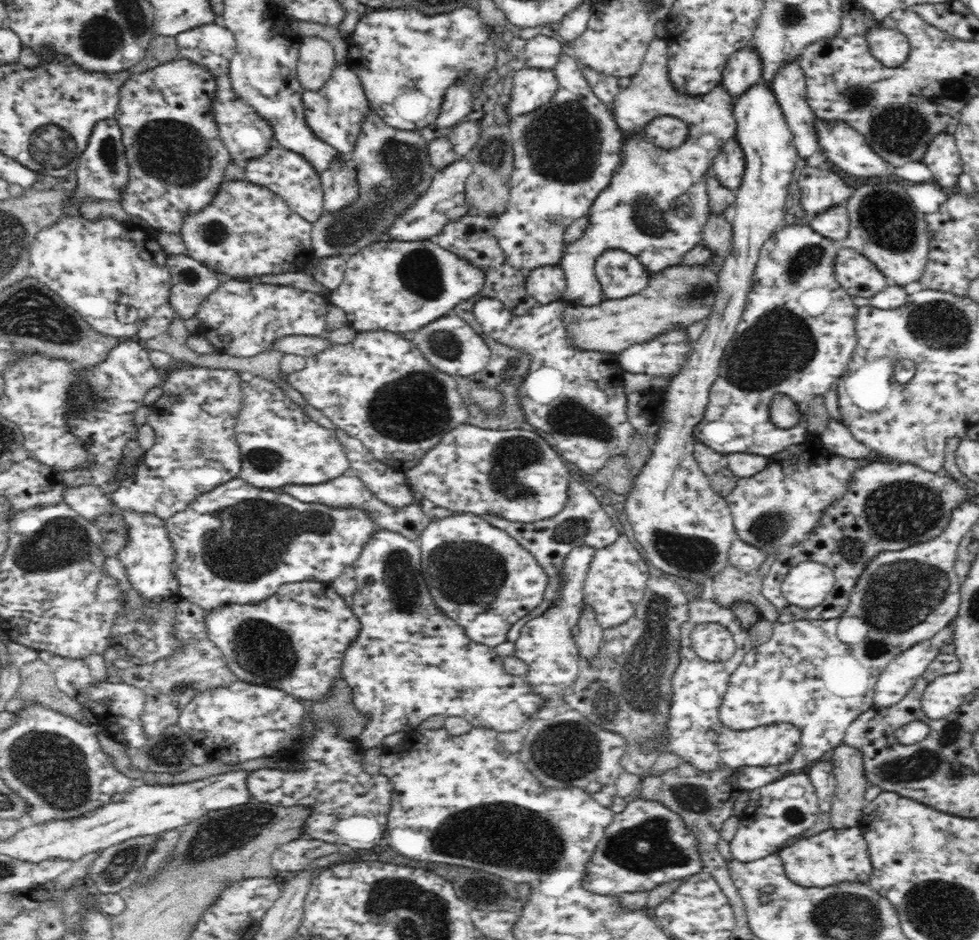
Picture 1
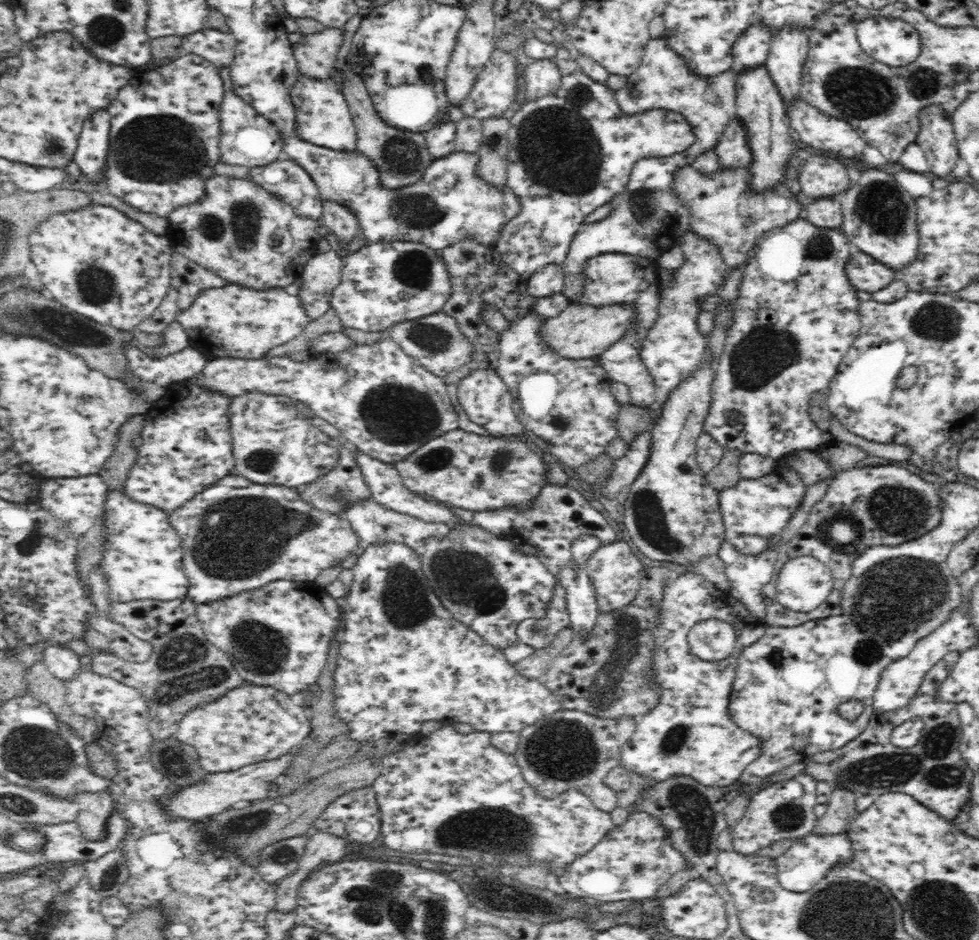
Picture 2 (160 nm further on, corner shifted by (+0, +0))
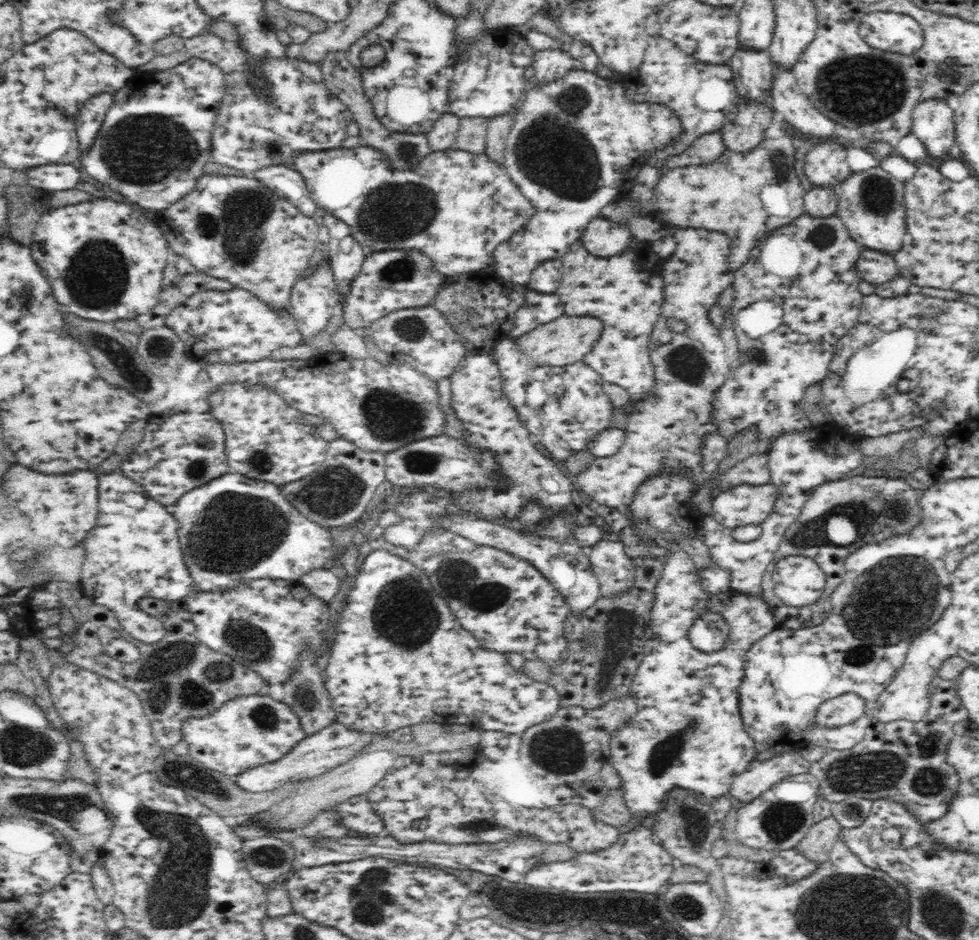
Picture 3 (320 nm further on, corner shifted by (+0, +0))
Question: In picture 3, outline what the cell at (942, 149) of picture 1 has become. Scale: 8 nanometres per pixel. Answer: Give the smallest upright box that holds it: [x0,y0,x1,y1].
[911,98,955,158]

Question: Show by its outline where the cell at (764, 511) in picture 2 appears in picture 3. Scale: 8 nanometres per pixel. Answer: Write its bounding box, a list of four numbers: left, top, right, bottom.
[711,484,778,530]

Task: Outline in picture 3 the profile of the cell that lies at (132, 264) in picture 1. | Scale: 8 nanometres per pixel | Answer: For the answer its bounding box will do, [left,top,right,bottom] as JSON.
[30,198,168,322]

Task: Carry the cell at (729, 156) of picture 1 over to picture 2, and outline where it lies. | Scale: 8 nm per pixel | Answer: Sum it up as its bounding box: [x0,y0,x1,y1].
[714,117,753,168]

